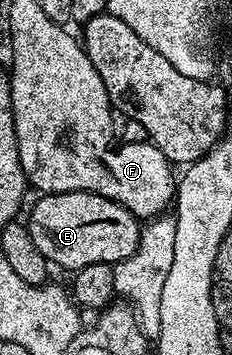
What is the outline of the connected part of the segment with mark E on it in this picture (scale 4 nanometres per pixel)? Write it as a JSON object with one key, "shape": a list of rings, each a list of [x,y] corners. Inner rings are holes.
{"shape":[[[52,192],[38,197],[40,200],[31,208],[31,217],[25,220],[28,234],[33,238],[33,246],[52,265],[59,268],[78,270],[94,264],[114,266],[119,260],[129,257],[135,250],[139,235],[140,223],[127,209],[109,198],[98,196],[95,192]]]}

